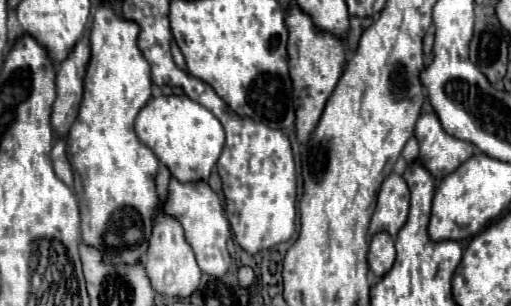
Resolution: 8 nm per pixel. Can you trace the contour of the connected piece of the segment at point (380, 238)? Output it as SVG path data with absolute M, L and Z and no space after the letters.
M377 233L373 235L369 243L369 253L367 253L367 263L369 271L375 275L375 279L381 279L393 265L395 261L395 247L393 239L389 233Z

